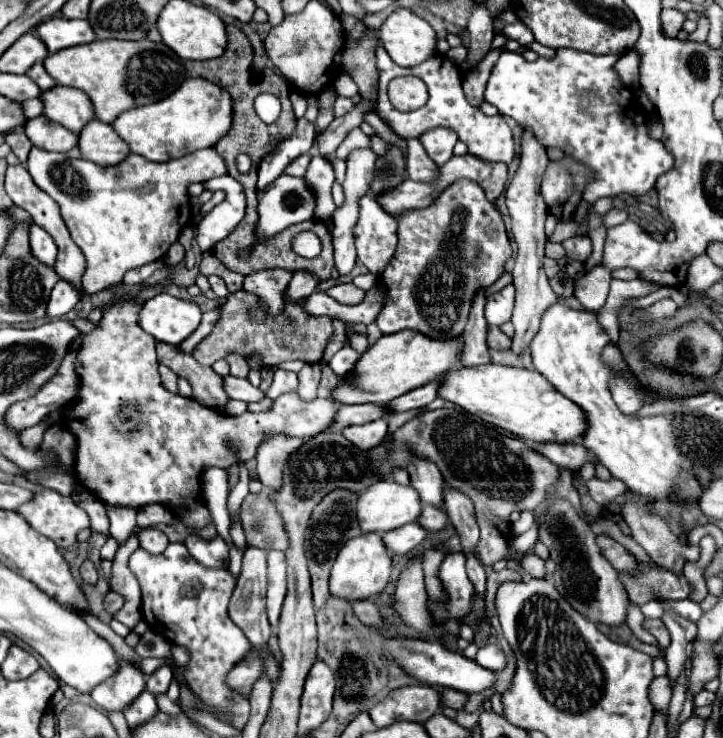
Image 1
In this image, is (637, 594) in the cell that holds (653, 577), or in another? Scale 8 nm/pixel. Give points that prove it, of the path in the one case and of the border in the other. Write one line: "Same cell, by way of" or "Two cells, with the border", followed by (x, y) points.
Same cell, by way of (642, 583)

